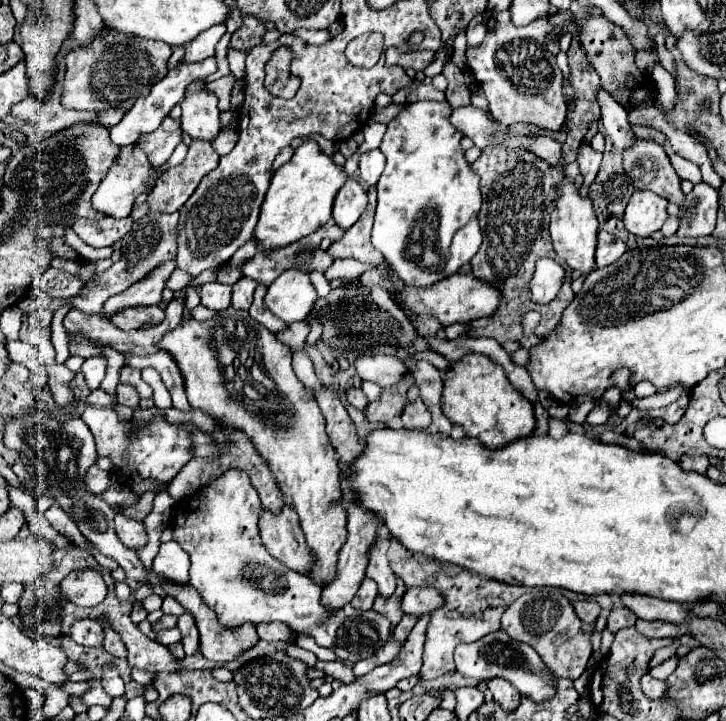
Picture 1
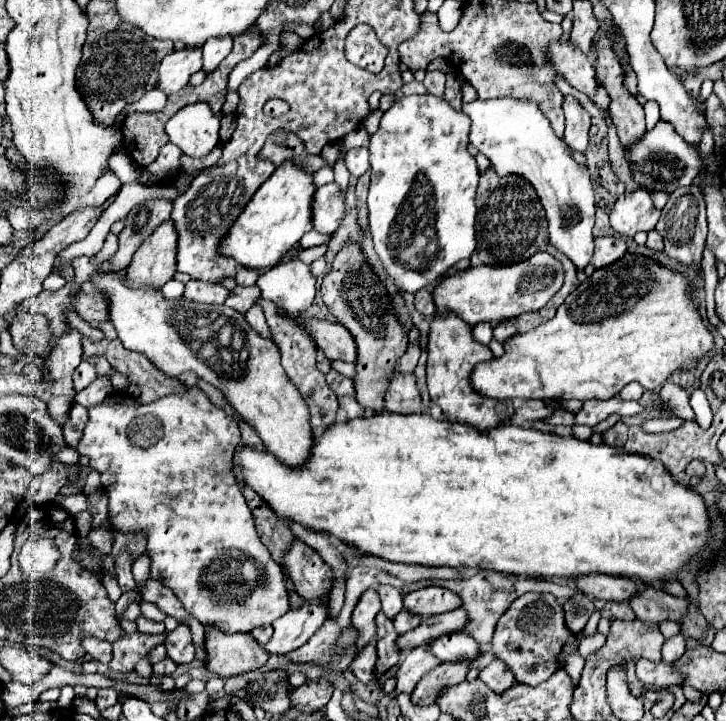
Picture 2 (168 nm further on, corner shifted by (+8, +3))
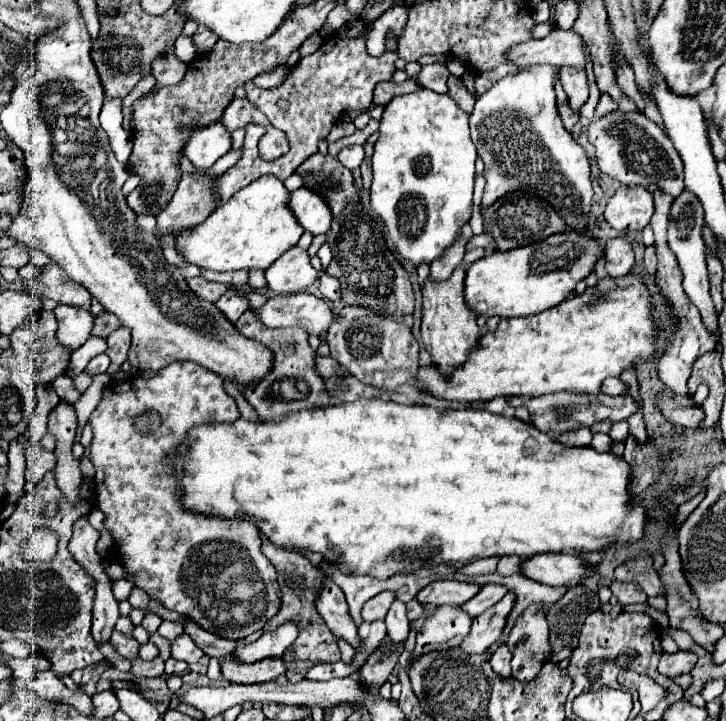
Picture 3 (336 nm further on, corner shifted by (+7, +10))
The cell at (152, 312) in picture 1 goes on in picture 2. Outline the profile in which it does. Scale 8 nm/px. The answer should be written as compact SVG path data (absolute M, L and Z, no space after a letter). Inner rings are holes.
M81 284L77 296L73 296L73 308L91 326L99 326L99 322L107 320L105 296L101 296L93 284Z

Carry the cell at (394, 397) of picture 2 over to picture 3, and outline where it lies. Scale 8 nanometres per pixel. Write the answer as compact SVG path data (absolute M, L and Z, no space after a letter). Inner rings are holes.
M342 307L338 315L338 325L330 329L326 341L330 357L334 357L350 375L388 395L396 393L396 389L406 383L416 383L418 343L404 323L374 317L374 313L366 313L366 309L358 307Z

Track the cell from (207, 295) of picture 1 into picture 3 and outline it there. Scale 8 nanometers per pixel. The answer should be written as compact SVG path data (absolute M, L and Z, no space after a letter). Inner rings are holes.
M192 277L192 279L188 279L188 287L190 287L198 297L202 297L202 299L206 299L206 301L218 301L218 299L226 293L226 289L228 289L228 285L212 283L212 281L206 281L204 277Z

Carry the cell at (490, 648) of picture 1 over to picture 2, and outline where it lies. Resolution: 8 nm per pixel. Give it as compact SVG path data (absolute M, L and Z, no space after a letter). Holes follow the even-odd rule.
M451 632L449 636L439 636L429 642L429 652L443 662L463 662L477 656L479 644L465 632Z

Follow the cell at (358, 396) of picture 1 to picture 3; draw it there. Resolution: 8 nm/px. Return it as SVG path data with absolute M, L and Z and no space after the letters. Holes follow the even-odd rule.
M318 355L318 359L316 359L316 369L318 369L318 373L320 373L322 377L332 377L332 375L336 375L336 373L340 371L340 365L338 365L332 357L320 357L320 355Z

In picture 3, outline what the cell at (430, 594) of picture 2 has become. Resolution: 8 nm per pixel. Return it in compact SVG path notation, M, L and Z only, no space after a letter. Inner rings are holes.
M434 581L418 591L416 599L422 605L462 605L478 593L478 585L460 581Z

